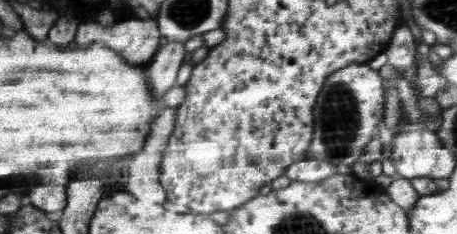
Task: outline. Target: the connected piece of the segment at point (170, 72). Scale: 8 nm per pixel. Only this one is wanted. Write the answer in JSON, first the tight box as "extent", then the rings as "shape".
{"extent":[146,41,186,97],"shape":[[[170,41],[165,47],[160,47],[153,59],[146,64],[151,81],[155,81],[155,97],[169,91],[175,83],[177,71],[184,64],[186,49],[185,41]]]}

